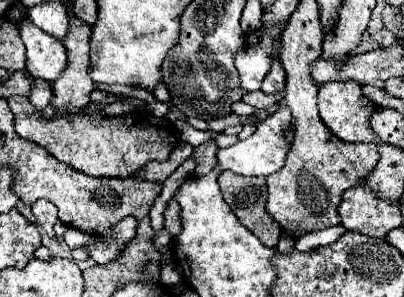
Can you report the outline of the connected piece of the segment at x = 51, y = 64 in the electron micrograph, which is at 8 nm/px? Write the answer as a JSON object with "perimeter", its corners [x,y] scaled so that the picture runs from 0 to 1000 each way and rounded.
{"perimeter":[[[52,54],[42,94],[67,162],[67,242],[116,276],[141,269],[166,222],[161,155],[131,121],[116,121],[116,108],[92,94],[67,54]]]}

